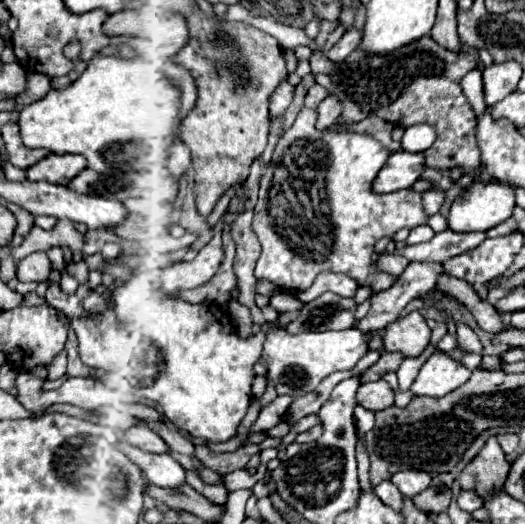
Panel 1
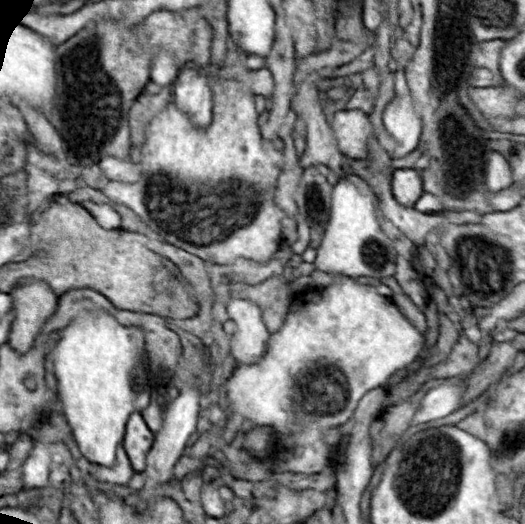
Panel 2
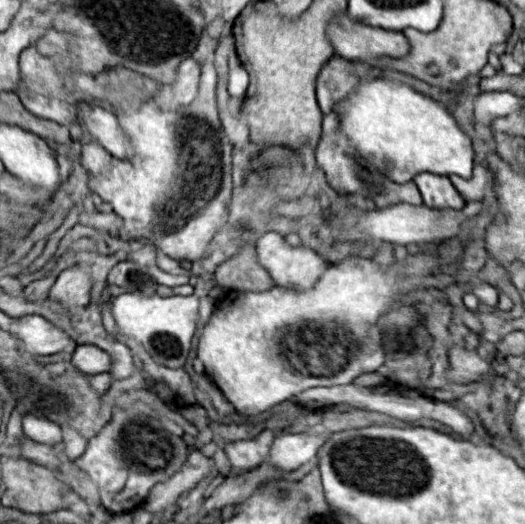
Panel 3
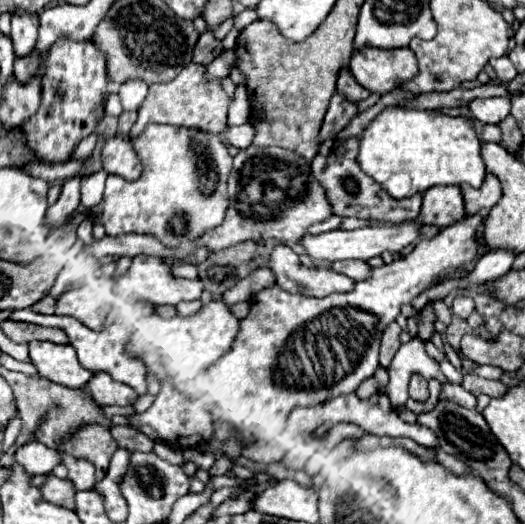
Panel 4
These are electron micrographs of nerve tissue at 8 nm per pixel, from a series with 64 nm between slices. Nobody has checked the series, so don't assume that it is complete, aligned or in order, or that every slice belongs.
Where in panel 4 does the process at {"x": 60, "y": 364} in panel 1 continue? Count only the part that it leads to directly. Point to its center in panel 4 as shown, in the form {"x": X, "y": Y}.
{"x": 412, "y": 359}

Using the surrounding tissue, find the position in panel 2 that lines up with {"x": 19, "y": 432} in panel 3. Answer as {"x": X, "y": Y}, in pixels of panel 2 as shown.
{"x": 505, "y": 151}

